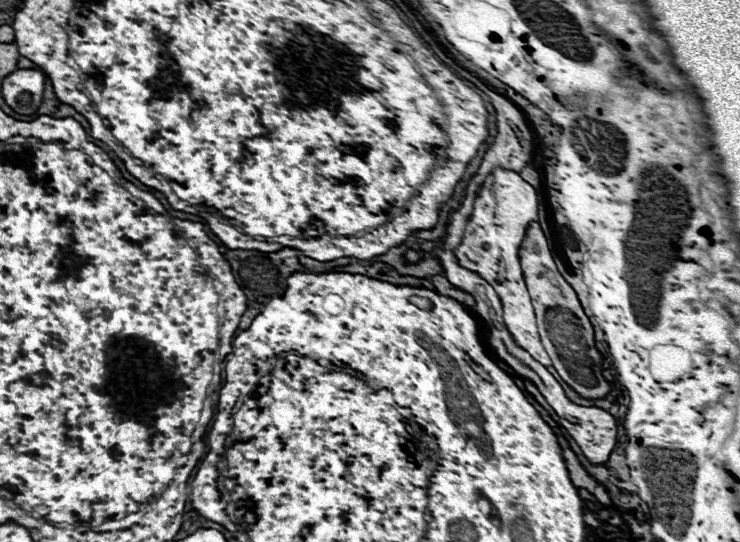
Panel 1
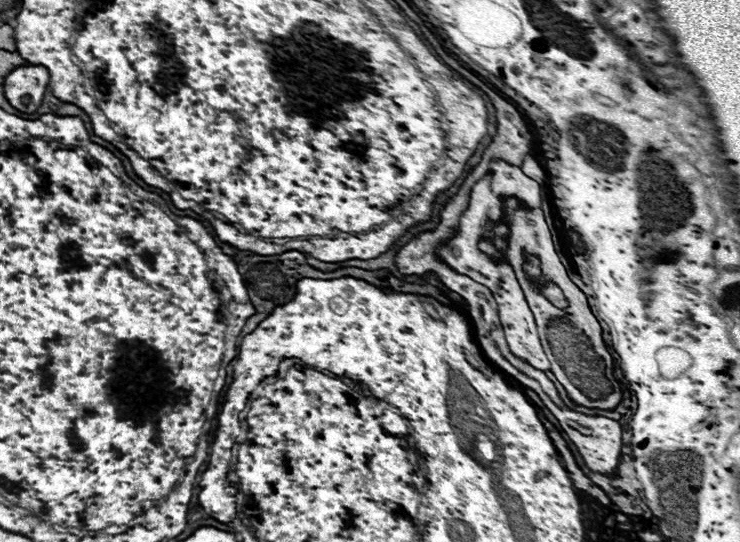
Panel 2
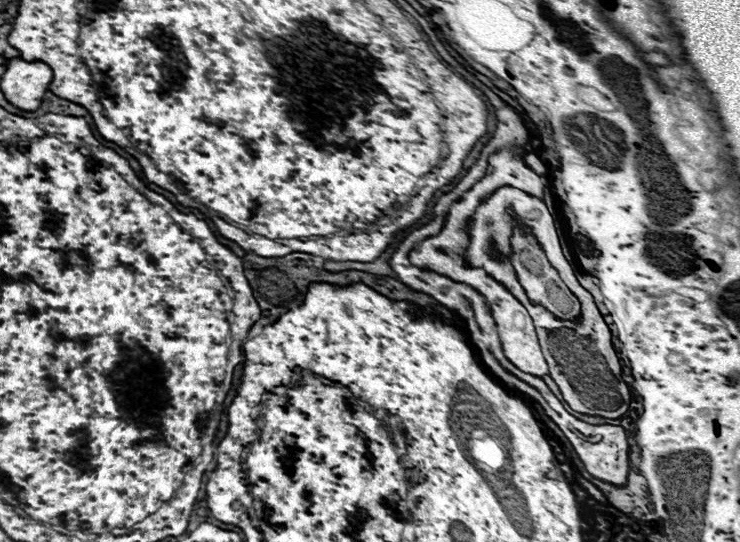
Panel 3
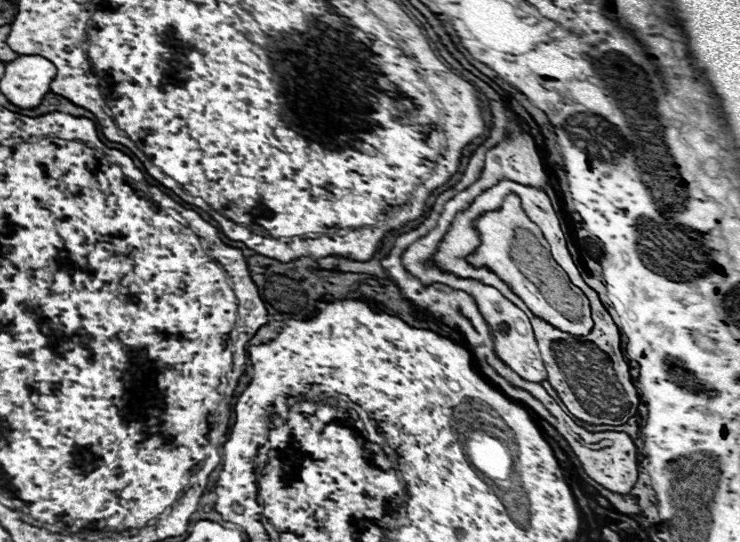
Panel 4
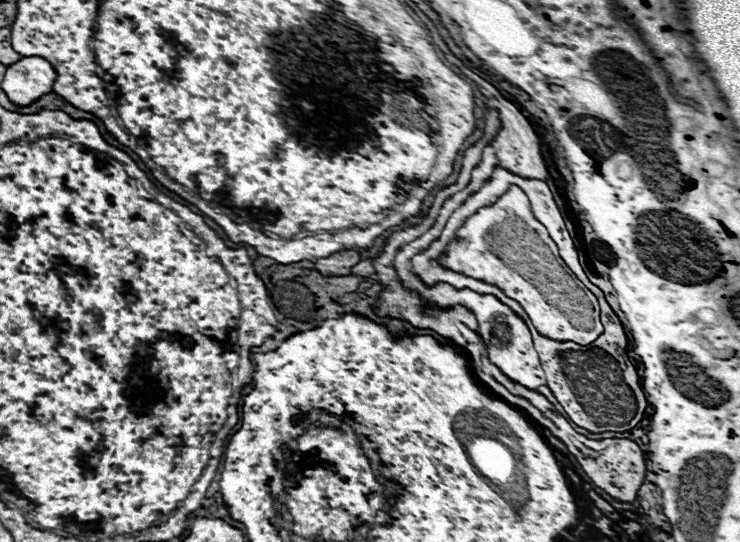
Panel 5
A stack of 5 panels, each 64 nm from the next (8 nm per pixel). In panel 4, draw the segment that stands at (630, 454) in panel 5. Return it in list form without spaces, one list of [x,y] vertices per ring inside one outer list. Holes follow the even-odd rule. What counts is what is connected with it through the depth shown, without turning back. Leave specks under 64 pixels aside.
[[[576,426],[576,434],[572,434],[570,430],[566,434],[562,434],[572,450],[576,452],[578,460],[582,462],[582,468],[586,470],[586,474],[596,480],[598,484],[602,484],[604,488],[612,490],[612,492],[618,492],[618,494],[628,494],[636,482],[636,476],[638,476],[638,464],[636,464],[636,446],[632,442],[632,438],[626,434],[626,432],[588,432],[584,430],[582,426]],[[600,440],[610,440],[610,446],[606,448],[600,448],[600,450],[590,450],[586,448],[582,442],[590,444],[590,442],[600,442]]]

